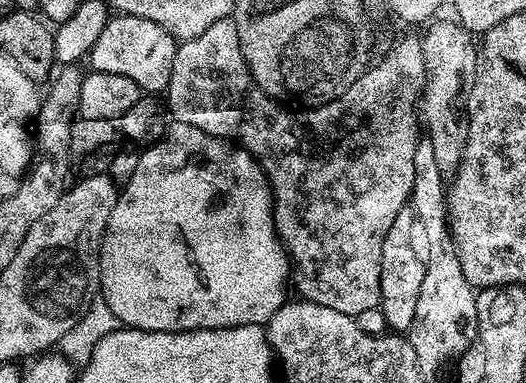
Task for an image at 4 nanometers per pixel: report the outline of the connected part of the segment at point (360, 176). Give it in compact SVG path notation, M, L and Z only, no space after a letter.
M232 16L219 18L219 22L211 22L211 26L207 26L207 30L203 30L203 34L190 40L180 41L177 45L175 66L171 70L171 82L167 89L168 115L178 124L195 126L207 134L219 137L220 140L230 141L244 148L257 159L257 163L265 172L265 177L269 179L269 190L273 194L273 225L277 228L277 235L280 236L286 252L289 253L292 264L291 284L295 292L297 288L296 295L302 300L310 300L319 306L327 306L327 310L339 310L339 314L347 314L354 318L363 314L363 310L381 306L383 238L387 238L387 230L391 230L391 222L395 222L395 214L399 214L399 210L403 210L410 203L415 182L415 150L419 140L417 137L417 124L419 128L417 103L420 101L422 92L425 91L425 58L421 42L420 35L403 37L394 46L385 61L379 64L374 63L366 68L362 76L338 100L332 100L330 104L321 104L317 108L305 108L304 110L294 110L292 107L274 100L255 82L255 78L243 58L243 50L239 46L239 30L235 30Z

